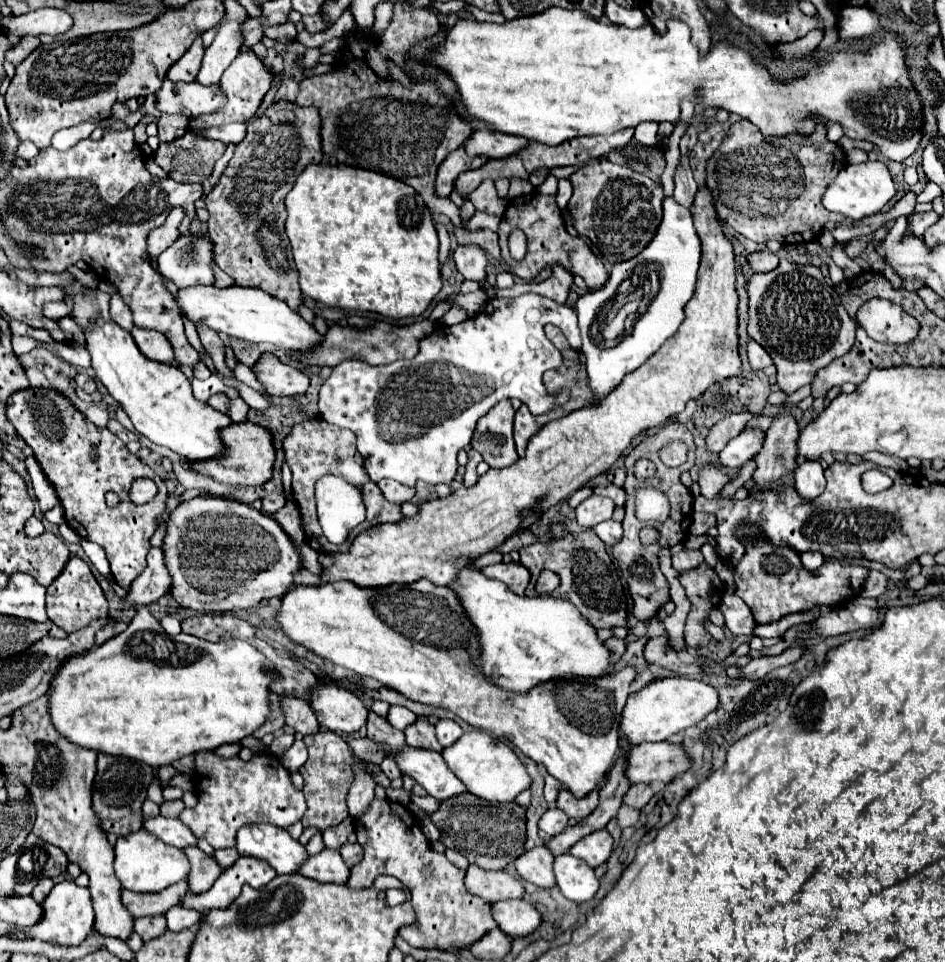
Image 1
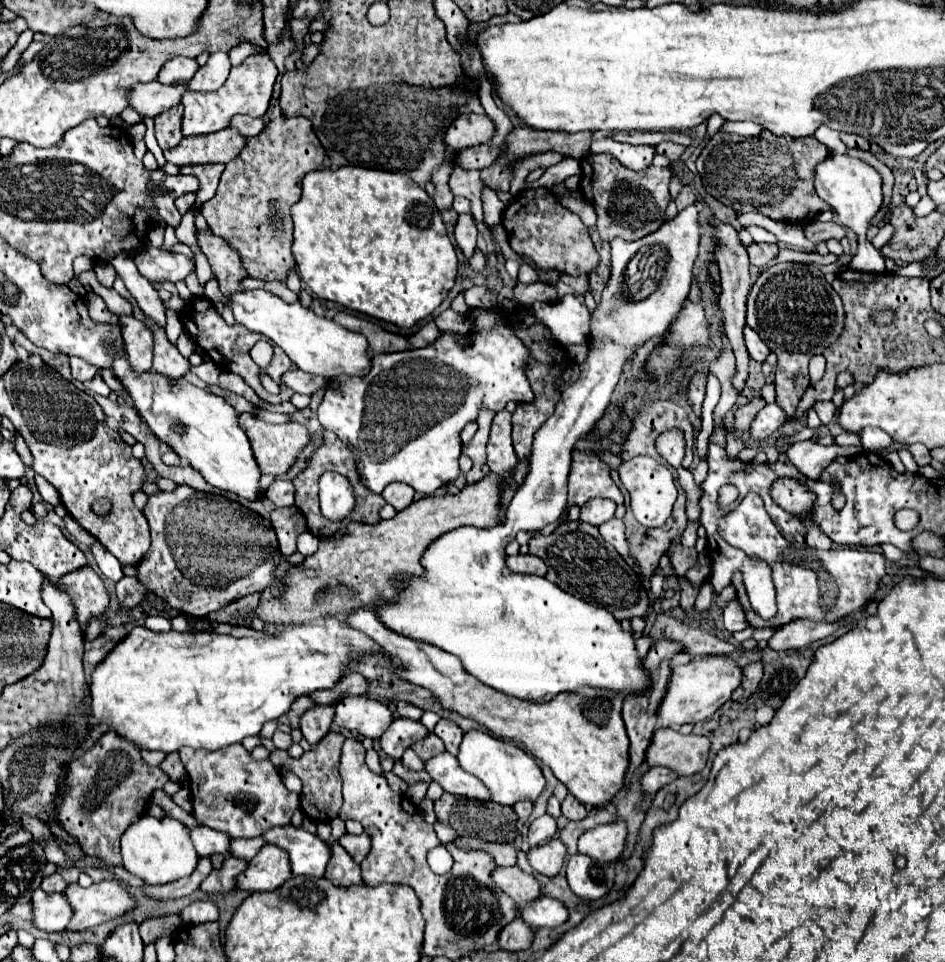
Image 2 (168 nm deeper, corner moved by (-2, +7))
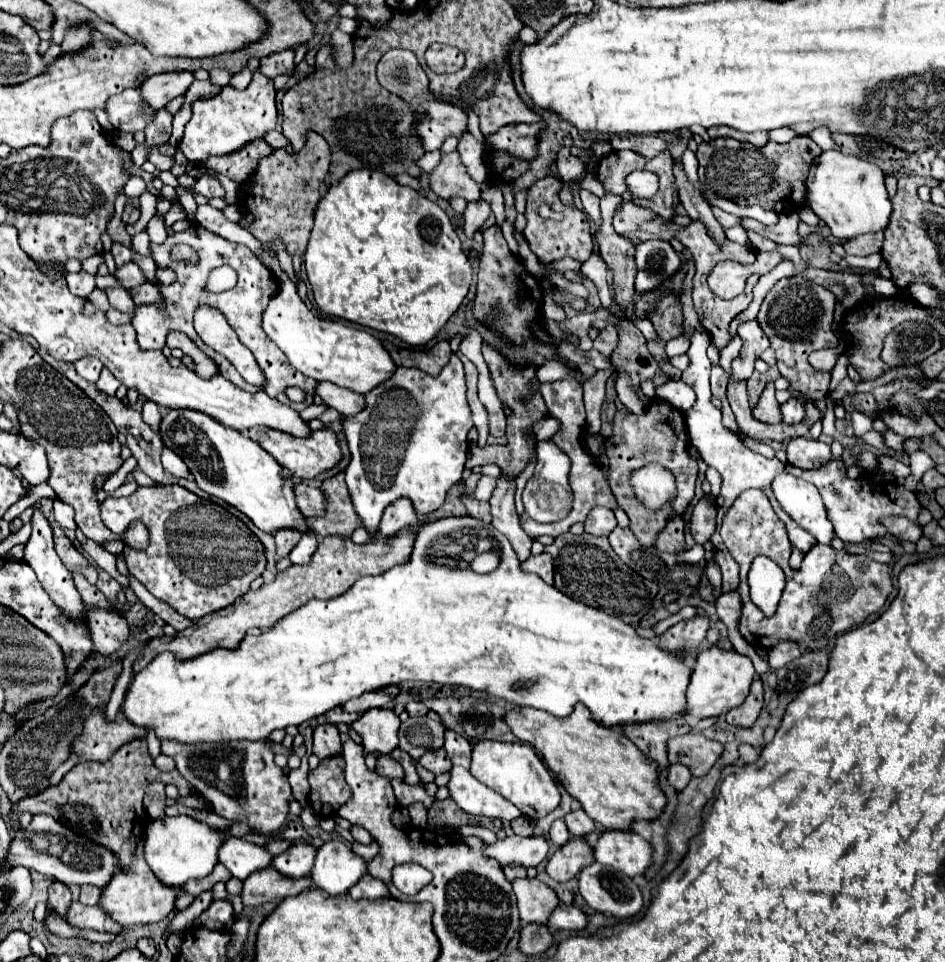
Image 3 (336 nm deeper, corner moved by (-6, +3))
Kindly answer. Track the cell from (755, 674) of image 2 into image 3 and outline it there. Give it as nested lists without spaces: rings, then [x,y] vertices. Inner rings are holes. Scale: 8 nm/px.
[[[754,678],[748,698],[726,714],[726,722],[732,726],[738,726],[738,728],[752,728],[760,714],[760,708],[762,708],[762,692],[764,690],[762,690],[760,678]]]

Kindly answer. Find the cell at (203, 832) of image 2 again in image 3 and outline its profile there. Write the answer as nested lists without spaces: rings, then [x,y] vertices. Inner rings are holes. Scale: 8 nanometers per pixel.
[[[228,838],[220,848],[220,864],[224,864],[232,876],[246,880],[252,872],[272,866],[272,854],[242,838]]]

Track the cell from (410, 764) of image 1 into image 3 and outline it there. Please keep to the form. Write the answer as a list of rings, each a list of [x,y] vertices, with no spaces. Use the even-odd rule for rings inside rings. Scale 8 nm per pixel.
[[[454,766],[450,770],[450,776],[450,796],[464,812],[500,818],[502,822],[512,822],[522,816],[516,806],[512,806],[504,796],[478,782],[468,770]]]

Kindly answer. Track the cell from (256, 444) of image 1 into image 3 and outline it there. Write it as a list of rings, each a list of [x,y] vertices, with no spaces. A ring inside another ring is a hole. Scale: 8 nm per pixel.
[[[258,426],[258,428],[248,430],[248,436],[254,442],[258,442],[268,454],[272,454],[282,468],[290,470],[294,476],[298,476],[302,480],[312,480],[318,474],[322,474],[326,470],[332,470],[342,460],[338,434],[330,428],[328,430],[316,430],[316,432],[312,432],[310,438],[296,438],[296,436],[288,436],[286,432],[276,432],[272,428]]]

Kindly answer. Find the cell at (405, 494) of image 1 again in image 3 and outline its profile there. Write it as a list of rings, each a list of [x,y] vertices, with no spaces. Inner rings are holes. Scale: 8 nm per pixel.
[[[400,498],[384,510],[384,516],[380,522],[380,536],[388,540],[406,528],[416,528],[416,524],[418,524],[418,516],[412,510],[410,500]]]

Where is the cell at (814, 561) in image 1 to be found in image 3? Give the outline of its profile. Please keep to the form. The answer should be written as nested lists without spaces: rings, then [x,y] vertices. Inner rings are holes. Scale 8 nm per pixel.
[[[780,474],[772,482],[772,490],[780,506],[792,516],[794,522],[814,534],[820,544],[830,544],[834,526],[828,520],[822,498],[812,484],[790,474]]]

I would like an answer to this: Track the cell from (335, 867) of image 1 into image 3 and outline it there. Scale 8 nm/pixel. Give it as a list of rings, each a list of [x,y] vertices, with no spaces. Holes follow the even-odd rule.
[[[366,874],[356,886],[352,886],[352,888],[348,890],[348,894],[350,894],[354,900],[360,900],[360,898],[376,900],[376,898],[388,898],[388,896],[390,896],[388,888],[386,888],[380,880],[372,878],[370,874]]]

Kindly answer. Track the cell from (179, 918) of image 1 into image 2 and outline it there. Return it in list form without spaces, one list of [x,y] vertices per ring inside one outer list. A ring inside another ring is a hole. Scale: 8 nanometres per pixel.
[[[198,900],[198,902],[192,902],[190,906],[186,906],[180,912],[180,918],[186,926],[202,924],[202,922],[214,922],[214,920],[218,920],[218,908],[208,900]]]

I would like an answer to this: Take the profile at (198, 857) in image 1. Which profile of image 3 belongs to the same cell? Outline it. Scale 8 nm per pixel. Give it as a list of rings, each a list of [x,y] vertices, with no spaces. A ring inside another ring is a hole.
[[[266,868],[266,870],[254,872],[248,880],[244,880],[242,902],[244,906],[260,906],[272,900],[298,896],[298,892],[308,888],[312,888],[312,884],[308,884],[308,876],[300,880],[292,880],[278,874],[274,868]]]

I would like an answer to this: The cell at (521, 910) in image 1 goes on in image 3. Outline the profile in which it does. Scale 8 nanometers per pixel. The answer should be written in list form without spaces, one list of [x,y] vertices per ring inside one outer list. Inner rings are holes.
[[[560,904],[552,912],[550,922],[548,922],[548,926],[556,930],[584,930],[586,924],[588,924],[588,918],[580,908],[564,906],[564,904]]]

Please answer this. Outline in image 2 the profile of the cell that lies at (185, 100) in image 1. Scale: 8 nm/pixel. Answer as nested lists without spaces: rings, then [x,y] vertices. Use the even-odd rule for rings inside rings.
[[[158,80],[136,84],[130,92],[130,106],[140,112],[140,116],[154,118],[180,104],[186,88],[184,84],[160,84]]]

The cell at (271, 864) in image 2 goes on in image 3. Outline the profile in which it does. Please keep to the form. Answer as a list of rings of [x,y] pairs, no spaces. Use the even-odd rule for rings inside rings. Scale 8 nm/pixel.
[[[298,842],[290,846],[284,854],[276,856],[272,862],[272,868],[276,868],[280,874],[288,878],[302,878],[308,874],[308,868],[312,868],[314,856],[316,856],[314,844]]]

